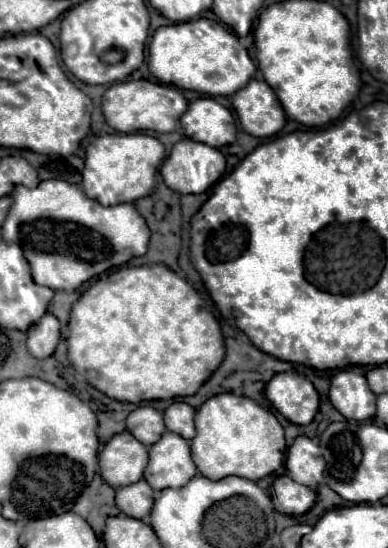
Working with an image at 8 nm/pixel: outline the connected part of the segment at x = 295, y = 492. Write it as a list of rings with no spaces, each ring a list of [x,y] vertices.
[[[282,475],[274,481],[274,497],[280,513],[286,515],[304,515],[316,501],[316,491],[292,481],[288,475]]]

